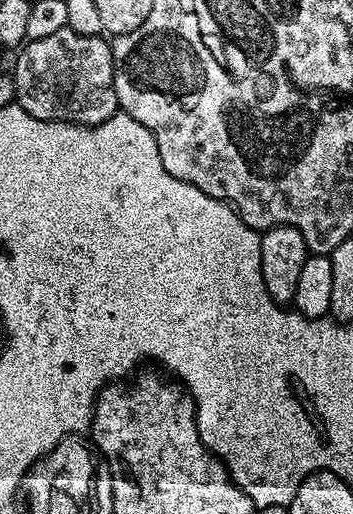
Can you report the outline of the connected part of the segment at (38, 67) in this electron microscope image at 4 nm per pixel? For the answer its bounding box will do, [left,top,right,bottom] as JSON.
[16,27,118,126]

